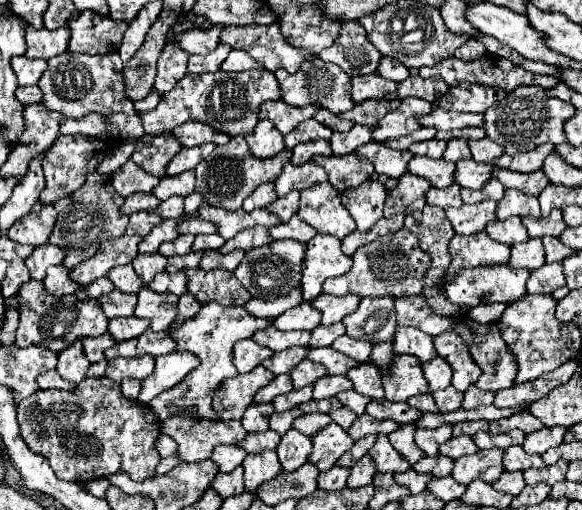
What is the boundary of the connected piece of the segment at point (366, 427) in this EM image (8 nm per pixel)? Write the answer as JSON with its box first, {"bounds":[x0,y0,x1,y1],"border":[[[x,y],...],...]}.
{"bounds":[348,413,400,441],"border":[[[364,413],[364,415],[360,415],[354,423],[352,423],[352,427],[348,429],[348,435],[354,439],[354,441],[358,441],[358,439],[362,439],[362,437],[366,437],[366,435],[390,435],[392,431],[396,431],[400,425],[396,423],[396,421],[390,421],[390,419],[384,419],[384,421],[378,421],[378,419],[374,419],[374,417],[370,417],[368,413]]]}

